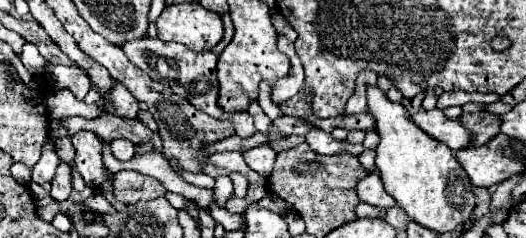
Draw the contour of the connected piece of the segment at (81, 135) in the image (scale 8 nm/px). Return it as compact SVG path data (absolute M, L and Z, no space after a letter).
M79 131L71 137L75 149L75 167L83 175L85 183L99 187L107 177L107 167L101 161L101 139L93 131Z

